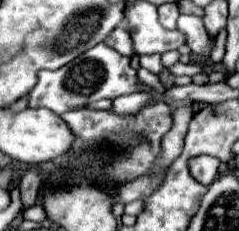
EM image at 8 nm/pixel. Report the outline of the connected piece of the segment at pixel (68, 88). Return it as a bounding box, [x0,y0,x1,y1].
[29,43,137,115]

